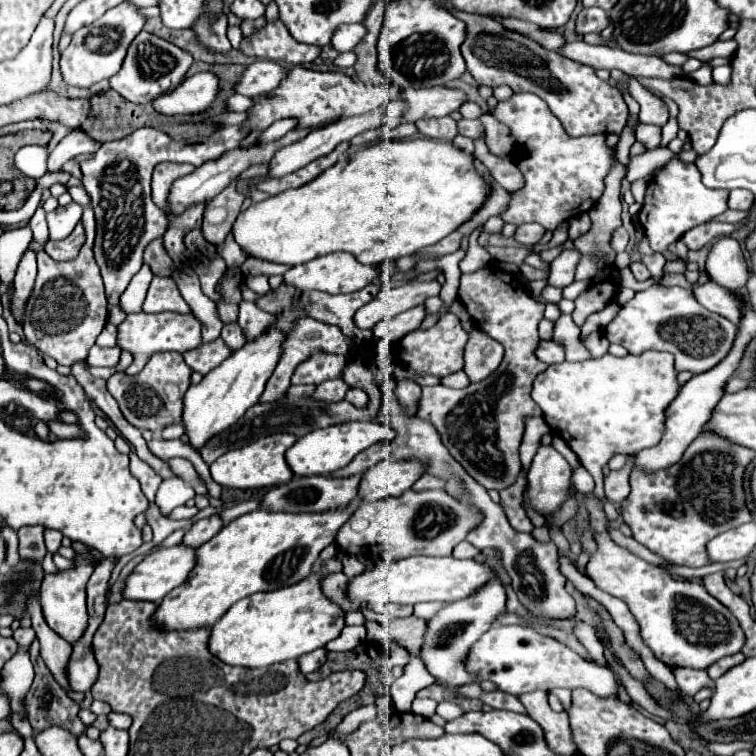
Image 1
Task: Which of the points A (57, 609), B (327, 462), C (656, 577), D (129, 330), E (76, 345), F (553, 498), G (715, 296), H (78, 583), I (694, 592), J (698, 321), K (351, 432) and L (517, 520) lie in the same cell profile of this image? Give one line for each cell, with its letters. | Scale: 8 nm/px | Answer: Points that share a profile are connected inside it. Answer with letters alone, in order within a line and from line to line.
A H
B K
C I
D
E
F
G
J
L

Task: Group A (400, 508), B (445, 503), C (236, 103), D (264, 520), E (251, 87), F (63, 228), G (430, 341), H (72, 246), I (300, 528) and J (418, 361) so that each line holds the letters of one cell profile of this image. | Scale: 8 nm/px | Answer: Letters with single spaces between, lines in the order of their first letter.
A B
C
D I
E
F
G J
H

